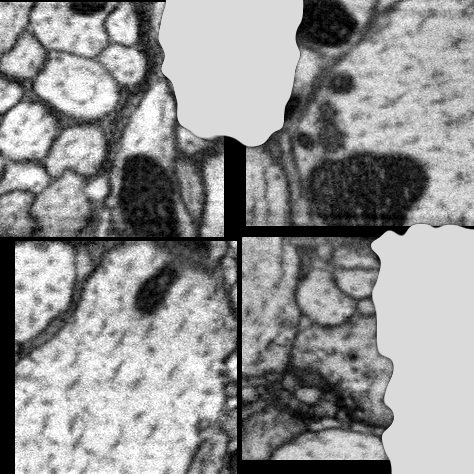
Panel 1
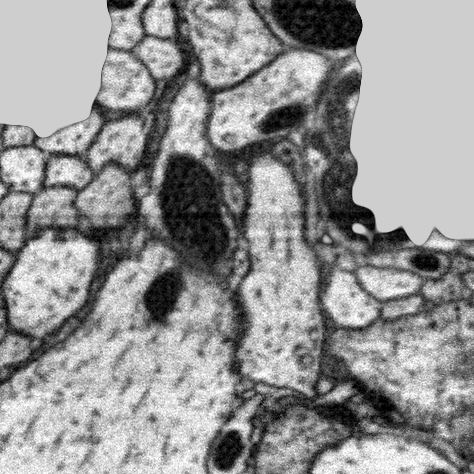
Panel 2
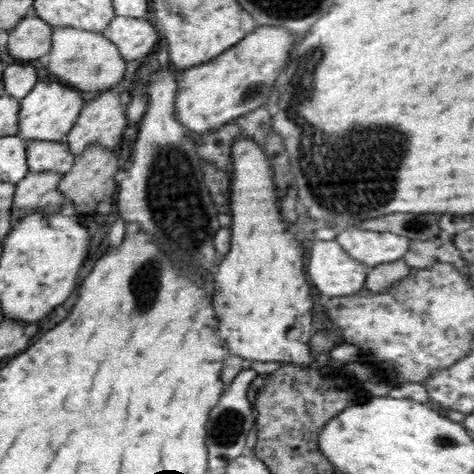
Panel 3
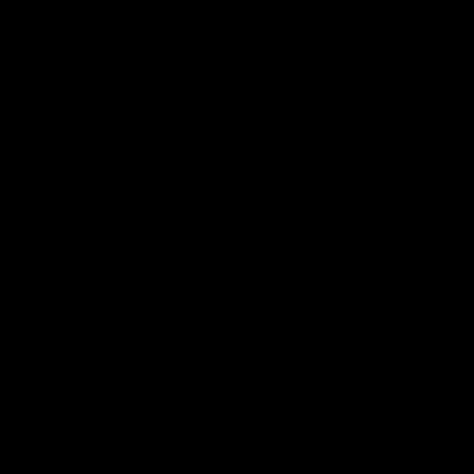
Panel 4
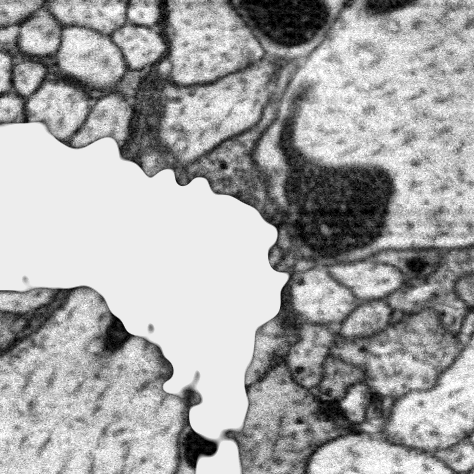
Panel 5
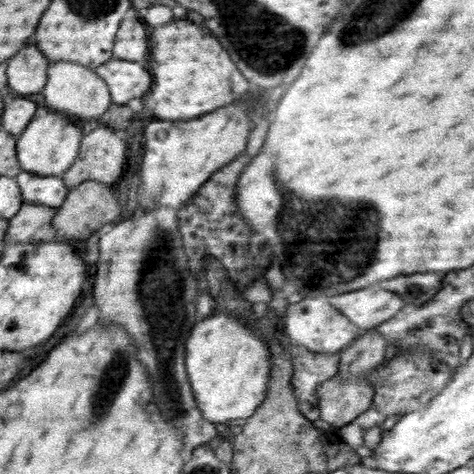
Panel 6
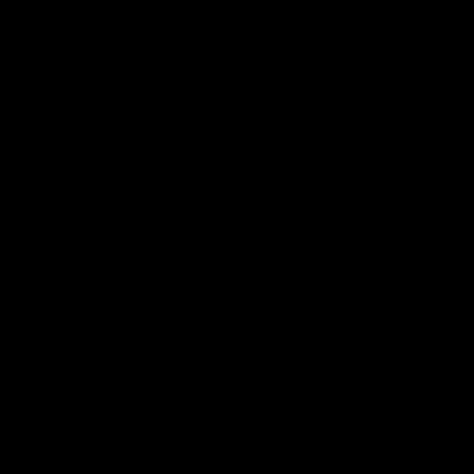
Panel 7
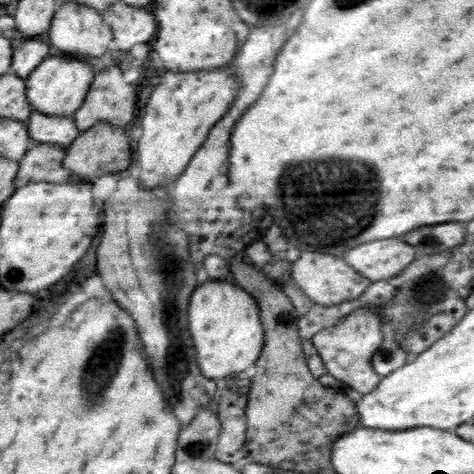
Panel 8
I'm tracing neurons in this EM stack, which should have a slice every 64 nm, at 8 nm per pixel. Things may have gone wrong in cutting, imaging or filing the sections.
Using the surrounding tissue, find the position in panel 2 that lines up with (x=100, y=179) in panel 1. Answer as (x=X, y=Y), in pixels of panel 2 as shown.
(x=140, y=176)

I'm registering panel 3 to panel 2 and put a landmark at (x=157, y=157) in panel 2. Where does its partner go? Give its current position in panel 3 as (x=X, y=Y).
(x=134, y=139)

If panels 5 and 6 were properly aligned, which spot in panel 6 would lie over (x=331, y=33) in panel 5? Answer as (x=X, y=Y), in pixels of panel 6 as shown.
(x=317, y=62)

